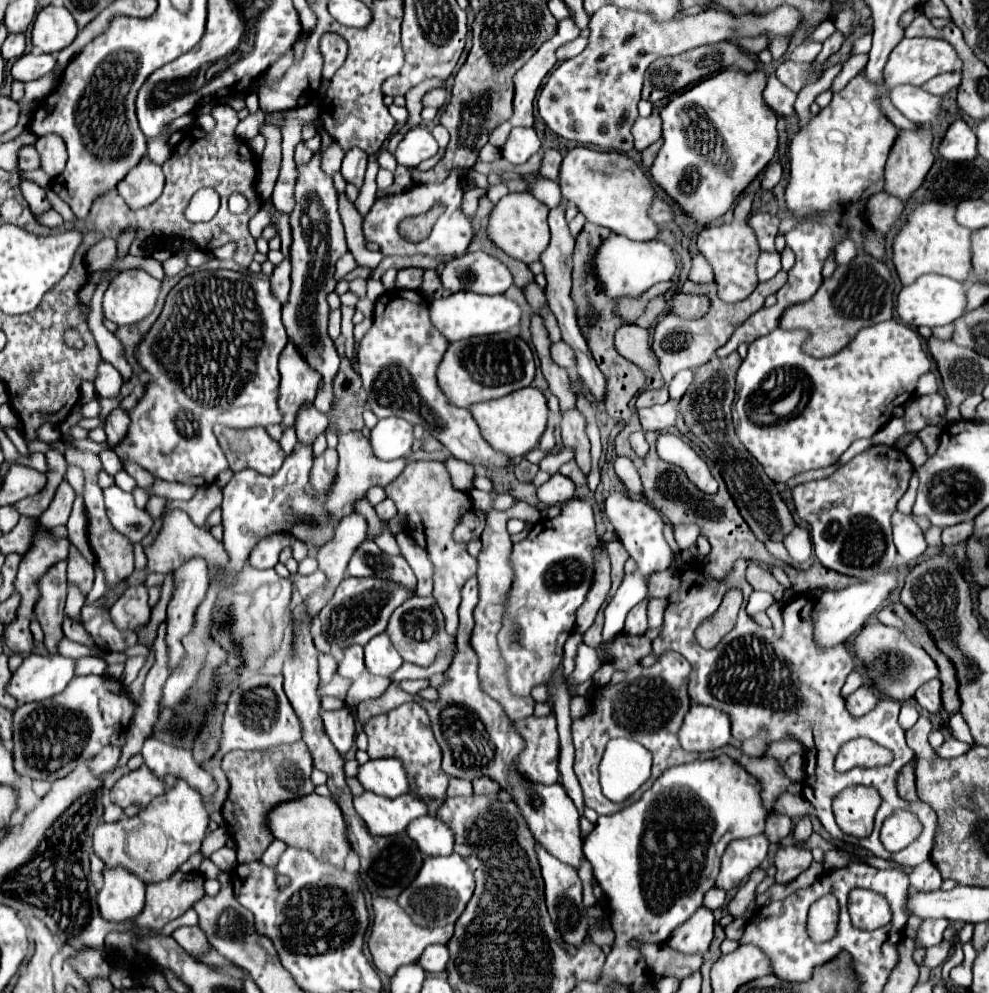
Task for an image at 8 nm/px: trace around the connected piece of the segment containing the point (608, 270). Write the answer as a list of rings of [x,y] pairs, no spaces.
[[[610,235],[602,247],[598,249],[598,255],[594,259],[598,279],[602,281],[608,297],[620,299],[624,295],[638,297],[642,291],[650,289],[652,285],[660,281],[670,281],[678,269],[678,257],[676,253],[662,241],[630,241],[622,235]]]

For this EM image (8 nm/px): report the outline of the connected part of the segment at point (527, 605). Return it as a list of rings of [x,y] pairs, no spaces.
[[[570,499],[562,505],[562,513],[554,519],[540,519],[534,523],[528,537],[514,545],[512,551],[512,567],[516,571],[516,581],[510,593],[510,603],[504,615],[502,629],[498,633],[498,643],[502,655],[508,663],[508,685],[514,695],[526,697],[530,695],[534,685],[548,683],[552,671],[562,663],[564,643],[570,637],[576,611],[586,601],[586,595],[594,583],[594,569],[596,569],[596,549],[600,547],[600,539],[596,535],[596,521],[594,521],[594,507],[590,501],[584,499]]]

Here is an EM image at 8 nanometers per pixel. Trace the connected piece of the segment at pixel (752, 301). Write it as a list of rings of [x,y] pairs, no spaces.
[[[778,271],[776,277],[772,277],[770,281],[766,283],[760,283],[752,295],[748,295],[746,299],[738,301],[738,303],[724,303],[720,297],[718,297],[718,289],[714,283],[710,285],[694,285],[692,281],[686,281],[684,283],[684,293],[704,293],[710,297],[712,305],[710,305],[710,311],[702,317],[702,319],[696,319],[696,321],[682,321],[680,317],[676,315],[666,315],[658,321],[656,325],[656,331],[654,331],[654,353],[658,355],[658,361],[660,361],[660,371],[662,371],[662,377],[666,381],[666,387],[670,385],[670,381],[674,379],[674,375],[682,369],[696,369],[700,365],[704,365],[706,361],[710,361],[710,357],[714,355],[714,351],[718,347],[722,347],[730,337],[732,333],[752,315],[756,313],[762,305],[764,305],[764,299],[768,295],[774,295],[782,285],[786,283],[786,271]]]

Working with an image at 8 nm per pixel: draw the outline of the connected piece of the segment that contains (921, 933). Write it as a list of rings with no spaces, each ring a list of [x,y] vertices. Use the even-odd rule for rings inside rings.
[[[938,919],[938,921],[924,921],[922,927],[918,929],[918,941],[924,947],[932,947],[938,945],[944,939],[944,931],[948,927],[946,919]]]

